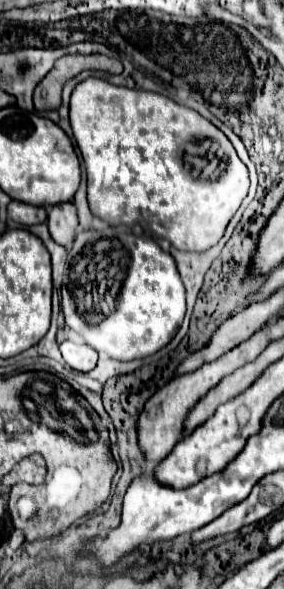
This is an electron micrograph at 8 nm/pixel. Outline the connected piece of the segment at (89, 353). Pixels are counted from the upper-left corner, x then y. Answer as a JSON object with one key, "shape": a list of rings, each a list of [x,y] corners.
{"shape":[[[66,340],[60,344],[60,352],[66,364],[78,372],[90,372],[98,362],[98,352],[86,344],[74,344]]]}

